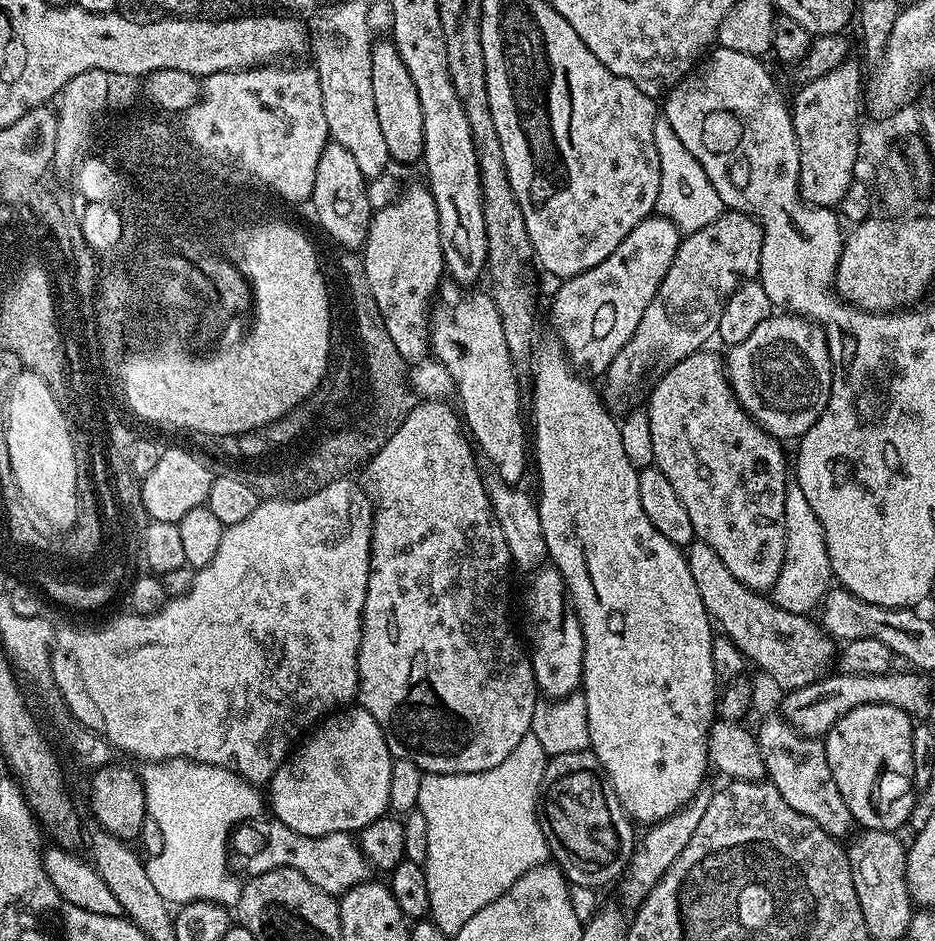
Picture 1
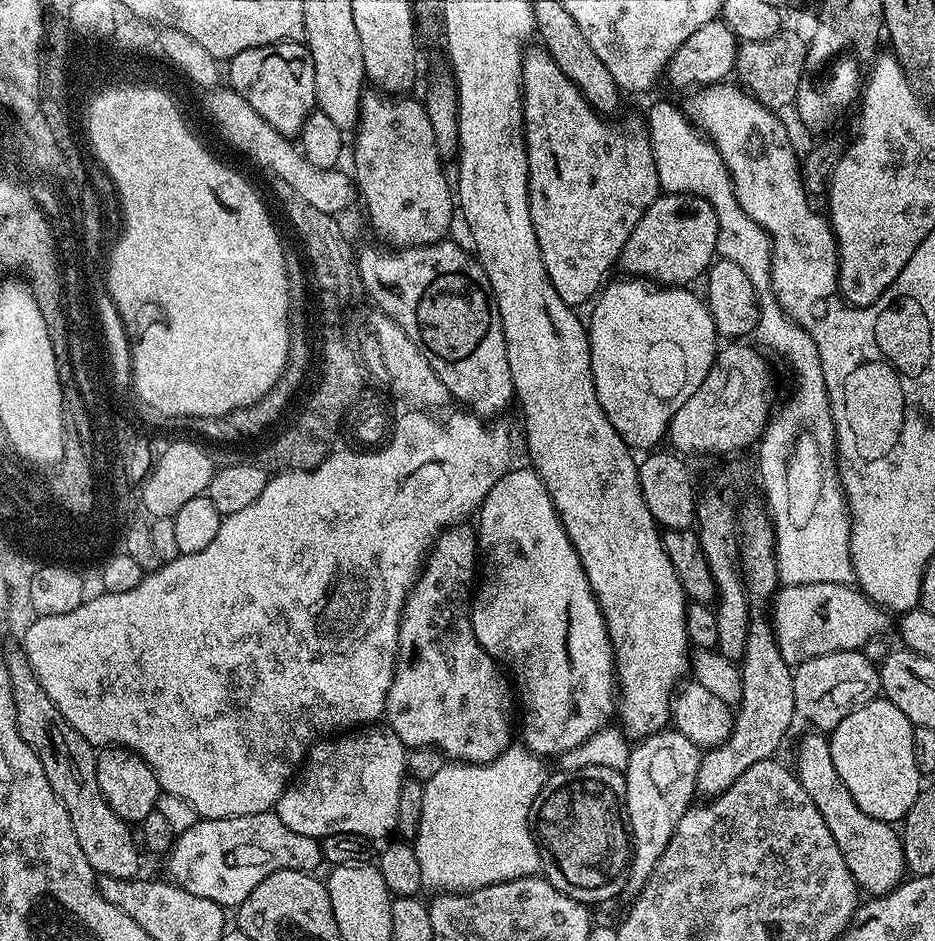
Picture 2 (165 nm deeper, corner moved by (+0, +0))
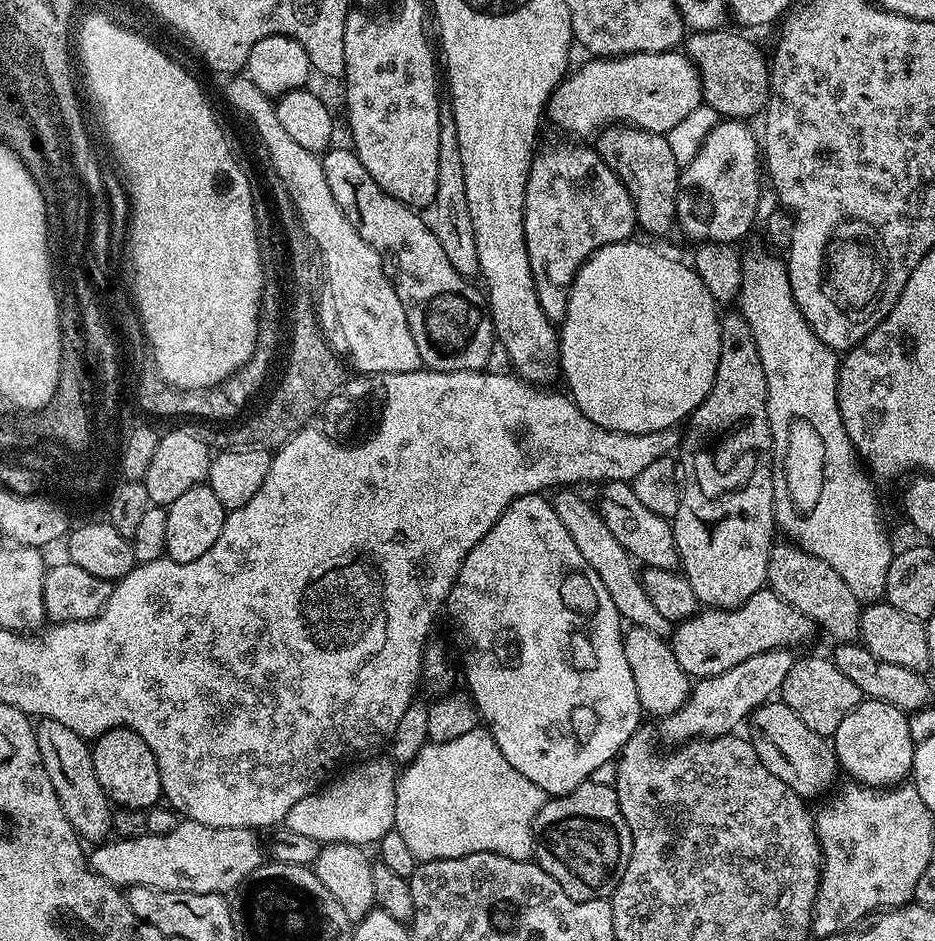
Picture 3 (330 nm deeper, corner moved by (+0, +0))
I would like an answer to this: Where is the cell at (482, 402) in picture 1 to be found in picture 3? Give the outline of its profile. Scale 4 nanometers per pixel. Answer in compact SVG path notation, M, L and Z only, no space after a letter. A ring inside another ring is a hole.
M333 146L320 156L320 161L322 174L326 174L326 182L330 182L330 194L334 194L334 202L338 202L350 226L354 226L360 237L378 253L384 271L392 277L392 285L406 310L406 322L410 322L410 334L414 334L423 367L433 372L479 372L487 369L492 347L495 349L498 341L485 293L477 285L476 289L469 277L454 270L450 258L446 258L446 250L442 250L442 242L438 242L433 225L429 221L427 224L417 209L386 194L382 186L370 178L370 170L362 166L351 147Z

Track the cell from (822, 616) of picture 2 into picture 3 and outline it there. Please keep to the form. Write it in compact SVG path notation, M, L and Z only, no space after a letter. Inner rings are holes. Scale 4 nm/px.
M765 586L758 590L758 594L750 594L750 598L742 602L742 606L705 607L688 619L681 620L675 625L670 643L674 658L678 658L678 666L682 666L686 675L689 678L703 678L722 674L738 666L738 662L754 658L754 654L775 648L796 650L799 644L806 643L815 632L818 632L815 621L788 605L770 587Z

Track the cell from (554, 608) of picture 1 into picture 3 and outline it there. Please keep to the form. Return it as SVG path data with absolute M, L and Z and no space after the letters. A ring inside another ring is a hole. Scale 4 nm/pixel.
M547 495L523 496L510 502L498 522L490 526L486 538L482 538L482 542L478 542L478 546L474 546L474 550L466 554L446 601L446 616L447 612L452 619L452 632L456 635L460 660L464 663L467 695L472 697L480 711L481 721L486 725L487 731L492 733L494 742L498 742L498 750L506 754L506 762L510 762L510 766L514 766L514 770L518 770L522 778L530 778L534 786L544 791L545 797L565 796L579 784L591 781L594 770L598 770L598 766L603 764L613 763L619 757L622 746L626 746L628 739L642 726L638 689L634 686L634 674L630 674L630 662L626 662L624 632L620 628L621 614L614 606L606 586L602 586L602 578L594 574L590 562L586 562L586 558L582 558L578 551L578 546L574 546L570 530L566 530L558 514L554 514L554 506Z

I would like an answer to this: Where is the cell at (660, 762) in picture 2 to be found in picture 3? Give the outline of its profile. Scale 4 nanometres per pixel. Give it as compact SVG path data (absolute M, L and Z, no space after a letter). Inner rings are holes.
M775 648L762 654L754 654L754 658L746 658L746 662L738 662L738 666L722 674L697 679L683 707L659 721L659 735L664 735L669 740L669 745L679 746L688 743L689 740L735 733L739 729L736 727L743 720L745 723L755 708L769 703L779 693L793 662L794 656L791 651Z

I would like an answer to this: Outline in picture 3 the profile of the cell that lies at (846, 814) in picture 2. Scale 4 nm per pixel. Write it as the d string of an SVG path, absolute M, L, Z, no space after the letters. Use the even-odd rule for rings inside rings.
M782 702L762 704L752 711L751 724L750 739L758 758L762 758L762 766L766 766L766 770L770 770L770 774L774 774L774 778L786 782L786 786L790 786L790 790L794 790L794 794L798 794L805 802L812 802L815 796L821 795L820 797L823 797L829 791L827 788L832 783L834 783L833 785L837 783L838 765L835 747L825 737L818 735L814 730L810 730L810 726L806 726L806 722L802 722L802 718L798 718L798 714L794 714L794 710L790 710L790 706L786 706Z

